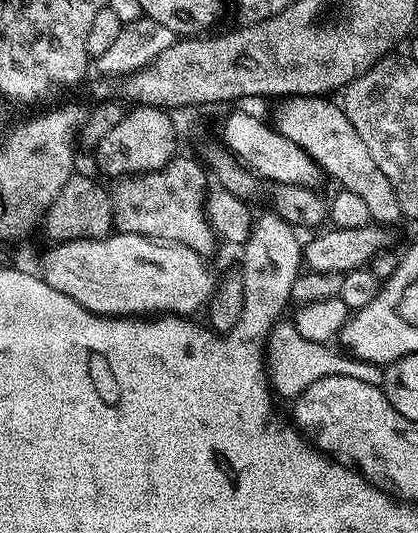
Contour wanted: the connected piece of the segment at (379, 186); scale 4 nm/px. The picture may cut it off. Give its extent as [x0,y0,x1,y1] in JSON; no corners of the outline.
[278,95,402,226]

